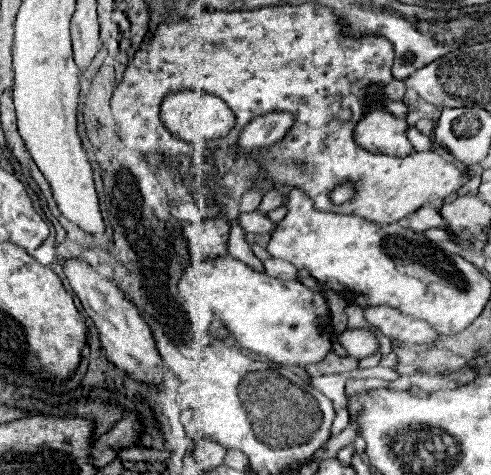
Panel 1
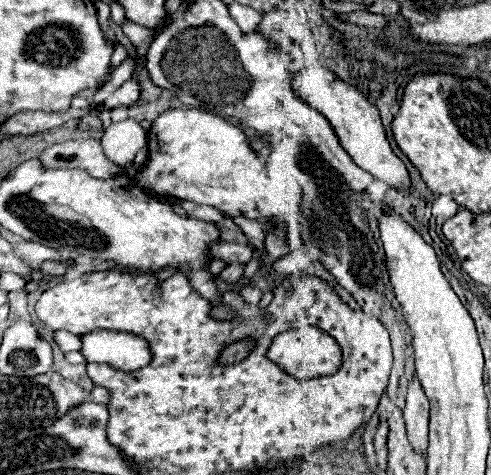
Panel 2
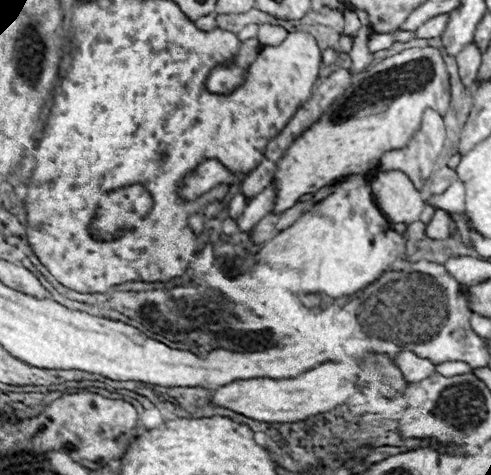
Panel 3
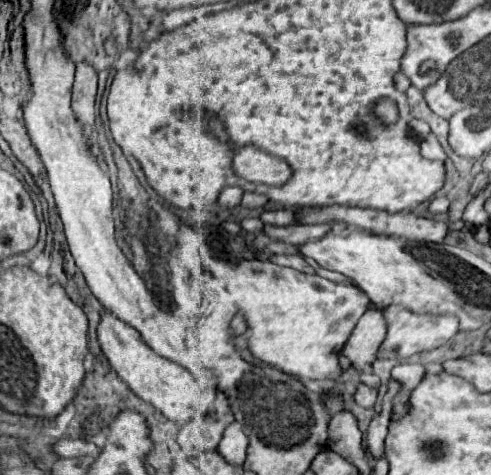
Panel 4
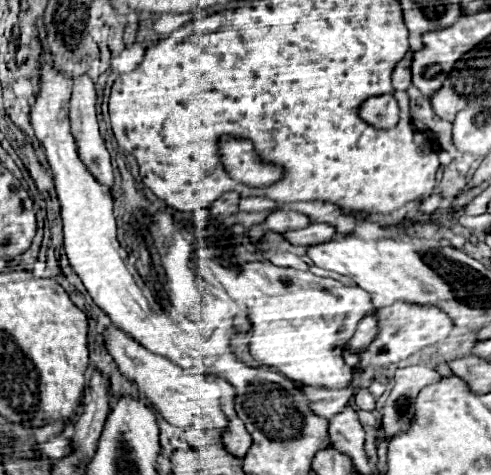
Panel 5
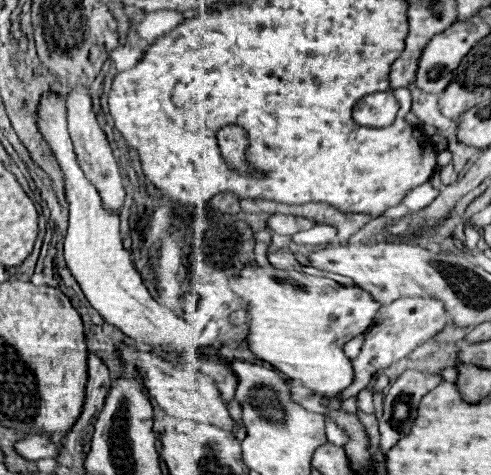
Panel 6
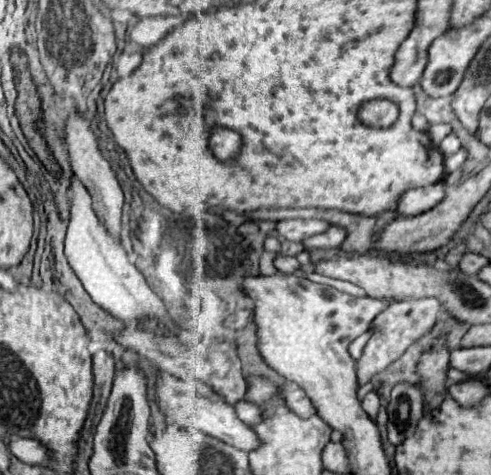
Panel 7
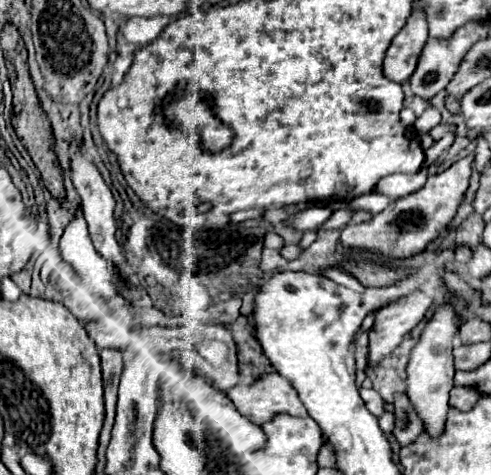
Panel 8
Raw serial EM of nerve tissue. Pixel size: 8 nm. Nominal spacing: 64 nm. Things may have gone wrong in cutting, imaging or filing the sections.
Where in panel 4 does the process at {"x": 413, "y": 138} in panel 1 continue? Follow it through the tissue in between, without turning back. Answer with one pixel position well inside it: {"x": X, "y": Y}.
{"x": 430, "y": 147}

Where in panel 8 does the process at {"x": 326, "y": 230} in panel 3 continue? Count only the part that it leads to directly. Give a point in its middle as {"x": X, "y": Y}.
{"x": 306, "y": 322}

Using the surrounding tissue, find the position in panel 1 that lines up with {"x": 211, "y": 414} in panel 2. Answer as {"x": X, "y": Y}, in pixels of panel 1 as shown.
{"x": 296, "y": 63}

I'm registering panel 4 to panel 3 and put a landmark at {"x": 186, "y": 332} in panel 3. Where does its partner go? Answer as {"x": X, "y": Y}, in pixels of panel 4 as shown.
{"x": 134, "y": 241}

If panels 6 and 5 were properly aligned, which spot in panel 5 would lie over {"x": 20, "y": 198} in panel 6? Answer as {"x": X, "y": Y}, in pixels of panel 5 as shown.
{"x": 17, "y": 192}

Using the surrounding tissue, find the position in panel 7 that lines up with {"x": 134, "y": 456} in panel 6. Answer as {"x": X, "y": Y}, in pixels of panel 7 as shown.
{"x": 133, "y": 468}

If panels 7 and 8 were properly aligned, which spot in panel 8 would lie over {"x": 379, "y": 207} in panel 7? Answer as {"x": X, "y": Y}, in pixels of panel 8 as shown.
{"x": 370, "y": 193}

